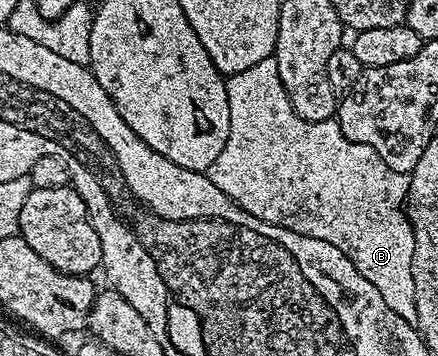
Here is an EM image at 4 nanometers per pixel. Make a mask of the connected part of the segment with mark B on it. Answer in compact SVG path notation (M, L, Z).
M268 57L255 63L255 67L247 67L247 71L228 74L225 86L227 87L227 103L231 107L231 131L227 135L227 143L223 147L223 151L219 151L219 159L215 159L215 163L207 171L207 176L211 179L211 183L215 183L215 187L219 187L219 191L223 195L227 195L233 204L243 211L255 215L255 219L263 219L263 223L278 225L284 229L295 231L299 235L323 239L323 243L331 243L331 247L339 247L339 251L343 251L343 255L347 259L351 259L351 263L357 268L359 275L363 275L363 279L367 279L367 283L371 283L375 287L375 291L379 291L379 295L383 295L383 303L387 303L387 307L391 307L391 311L395 311L395 315L399 315L407 322L412 322L415 318L413 276L411 275L413 236L403 208L403 194L407 189L406 178L402 174L396 173L391 167L387 167L387 163L383 163L383 159L379 159L379 155L375 155L375 151L371 151L371 147L347 139L336 119L331 121L299 119L299 115L295 113L287 99L287 91L283 87L283 83L277 78L278 73L277 61L274 57Z

